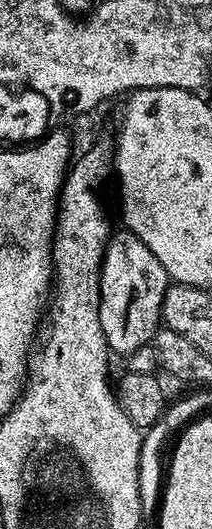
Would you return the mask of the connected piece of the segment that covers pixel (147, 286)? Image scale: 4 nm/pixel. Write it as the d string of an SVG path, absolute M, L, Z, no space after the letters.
M122 229L106 244L106 256L100 273L100 329L104 329L106 346L115 356L127 357L141 346L149 344L162 323L162 302L166 288L172 280L156 261L156 253L148 249L140 240Z

